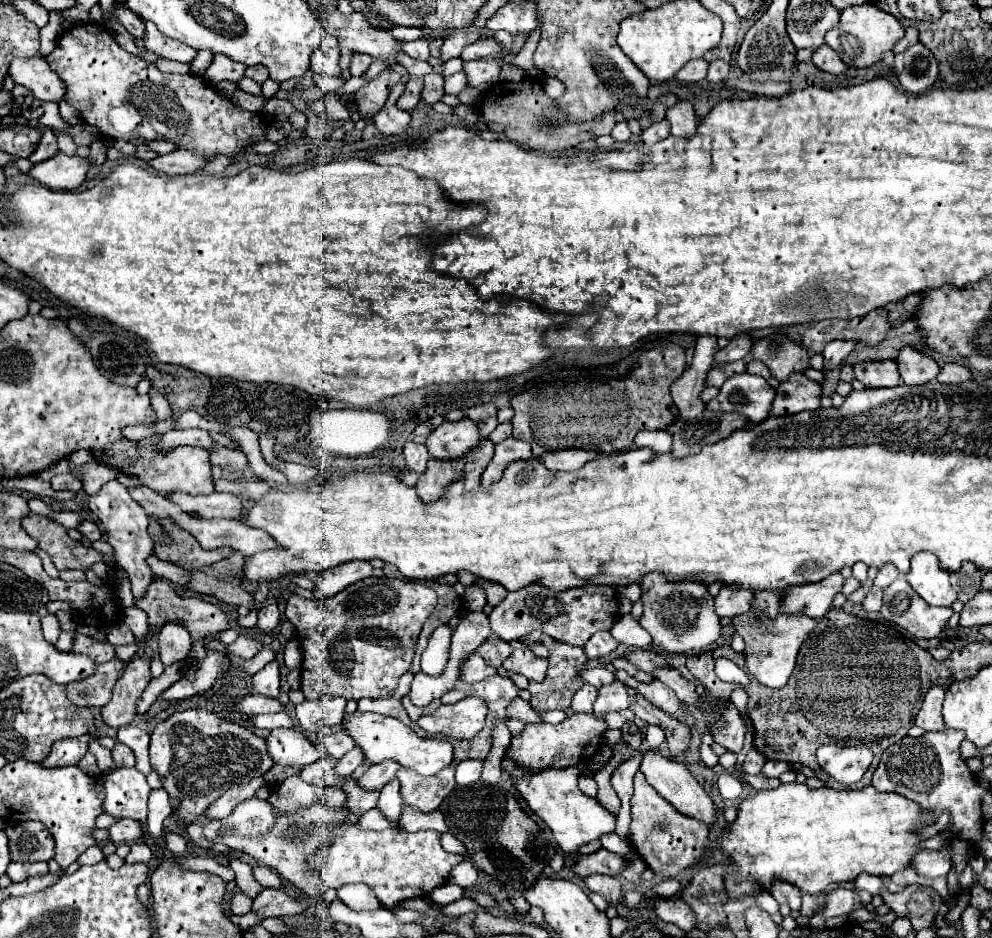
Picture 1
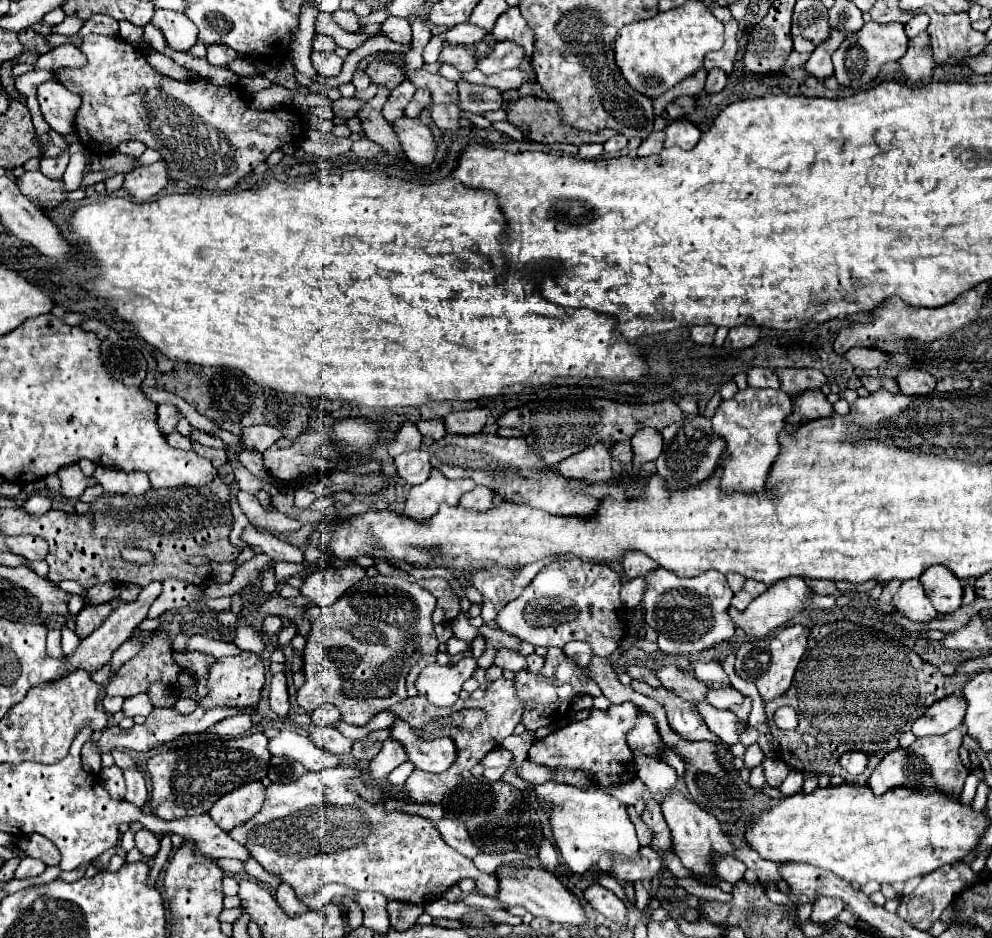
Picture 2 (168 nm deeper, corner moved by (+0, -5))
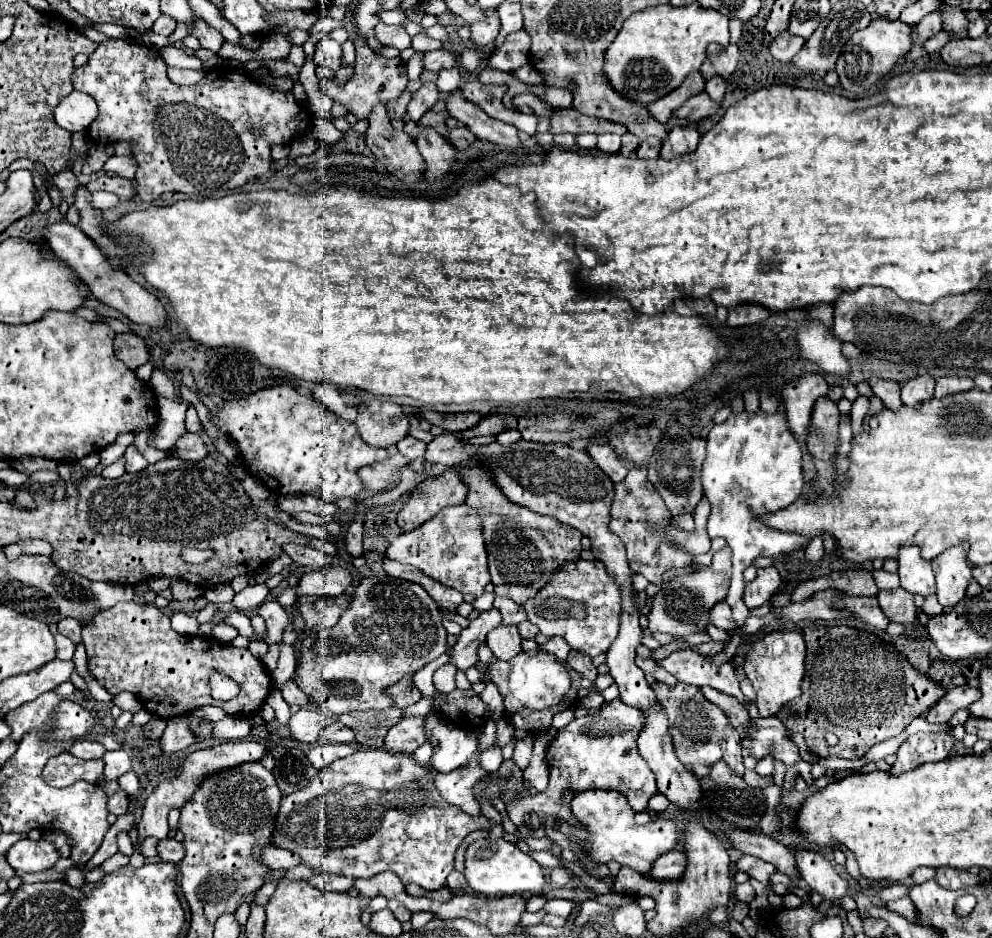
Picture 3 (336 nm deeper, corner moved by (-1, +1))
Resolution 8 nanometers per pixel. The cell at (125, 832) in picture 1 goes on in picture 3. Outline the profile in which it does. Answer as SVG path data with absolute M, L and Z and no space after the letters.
M162 839L158 843L158 855L162 861L172 861L172 863L180 863L184 857L184 845L176 839Z

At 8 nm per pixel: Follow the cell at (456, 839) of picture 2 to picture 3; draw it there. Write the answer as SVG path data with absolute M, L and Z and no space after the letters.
M478 839L466 849L464 861L464 877L474 893L482 893L486 897L502 897L502 895L540 895L546 877L544 869L530 857L524 855L514 843L506 839Z

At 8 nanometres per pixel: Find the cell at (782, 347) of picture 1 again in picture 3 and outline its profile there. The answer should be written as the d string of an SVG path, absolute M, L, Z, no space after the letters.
M802 375L784 389L784 407L788 425L796 435L810 433L810 417L816 399L828 395L828 383L820 375Z

